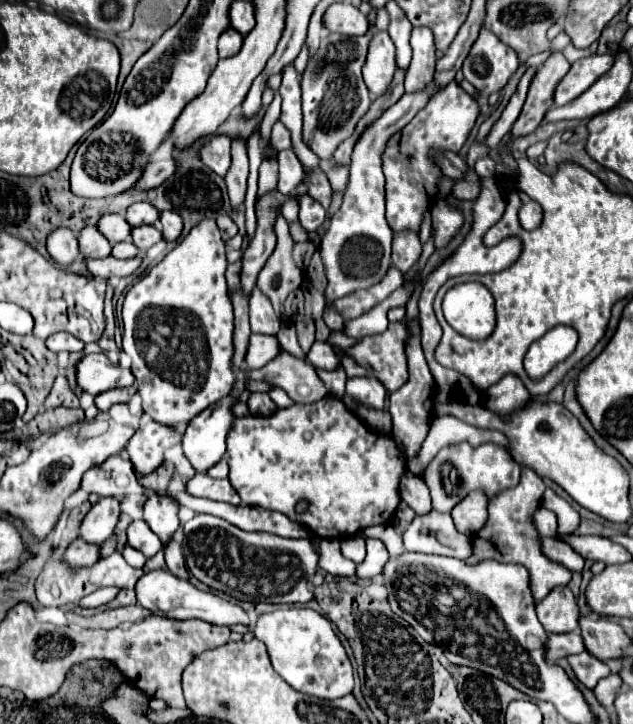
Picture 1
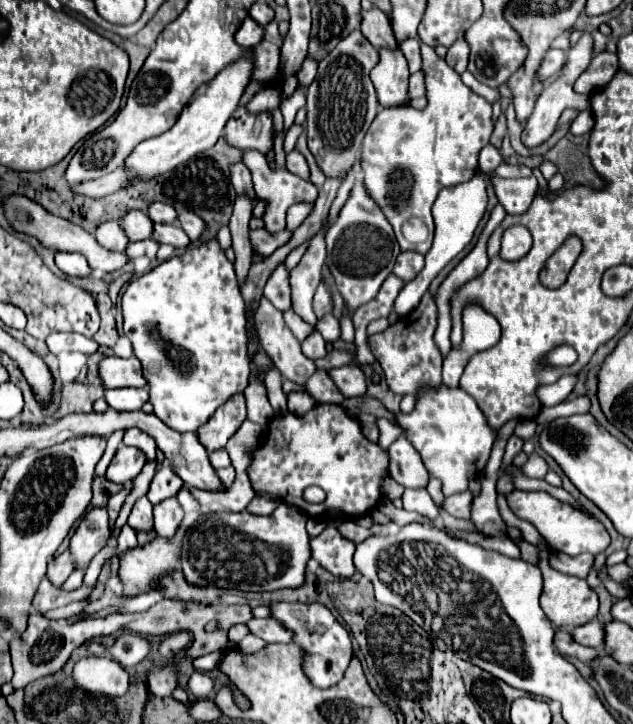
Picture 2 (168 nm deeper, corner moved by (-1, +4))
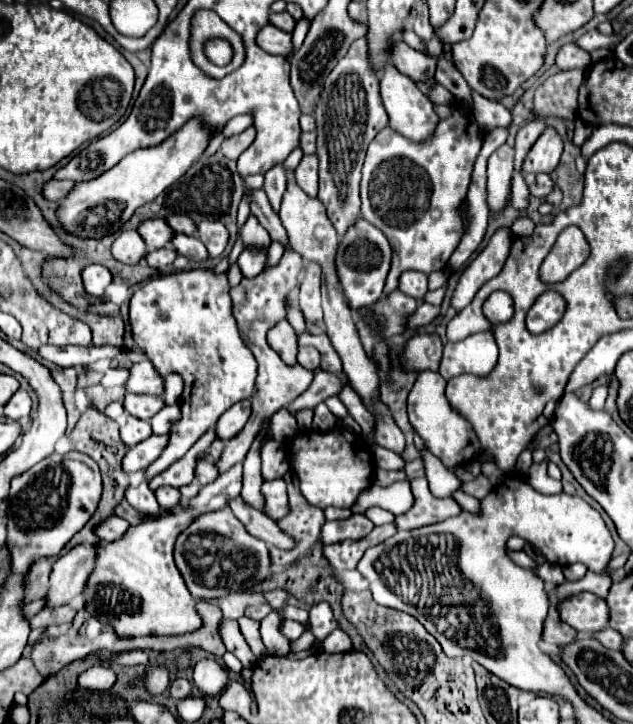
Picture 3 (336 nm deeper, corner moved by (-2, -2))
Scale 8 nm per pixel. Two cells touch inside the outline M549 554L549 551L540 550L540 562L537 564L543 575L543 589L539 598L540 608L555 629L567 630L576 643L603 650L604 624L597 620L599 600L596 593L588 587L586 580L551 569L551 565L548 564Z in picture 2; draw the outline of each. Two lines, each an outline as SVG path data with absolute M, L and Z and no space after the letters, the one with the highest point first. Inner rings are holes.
M540 550L540 562L537 564L543 575L543 589L539 603L546 617L551 621L555 629L567 631L597 618L599 600L596 593L594 593L592 588L588 587L586 580L551 569L551 565L548 564L549 554L549 551Z
M597 618L588 621L584 625L575 627L568 632L576 643L586 647L603 650L604 645L604 624Z

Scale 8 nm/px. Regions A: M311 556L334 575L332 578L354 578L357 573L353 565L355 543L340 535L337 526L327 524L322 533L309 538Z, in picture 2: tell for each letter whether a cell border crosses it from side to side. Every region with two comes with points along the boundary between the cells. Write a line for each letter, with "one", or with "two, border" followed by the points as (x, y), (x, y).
A: one

